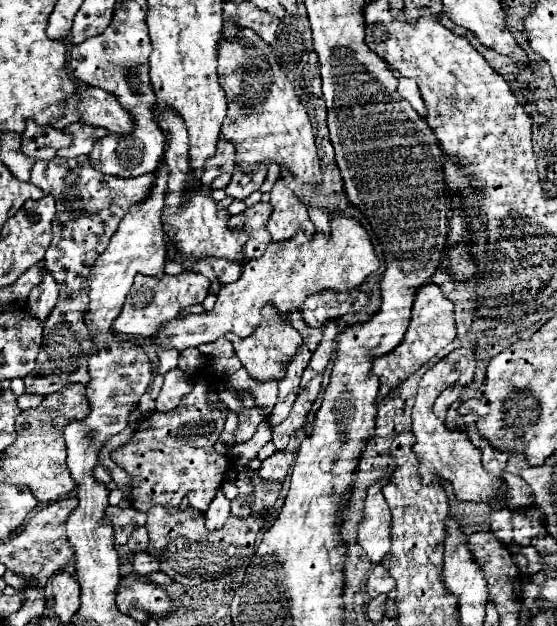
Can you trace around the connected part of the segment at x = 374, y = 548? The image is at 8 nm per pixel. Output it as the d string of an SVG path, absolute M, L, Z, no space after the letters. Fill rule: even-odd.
M386 473L368 489L368 497L364 501L364 521L358 525L358 543L374 563L380 563L382 557L390 551L392 515L382 495L382 487L390 483L390 479L392 473Z

